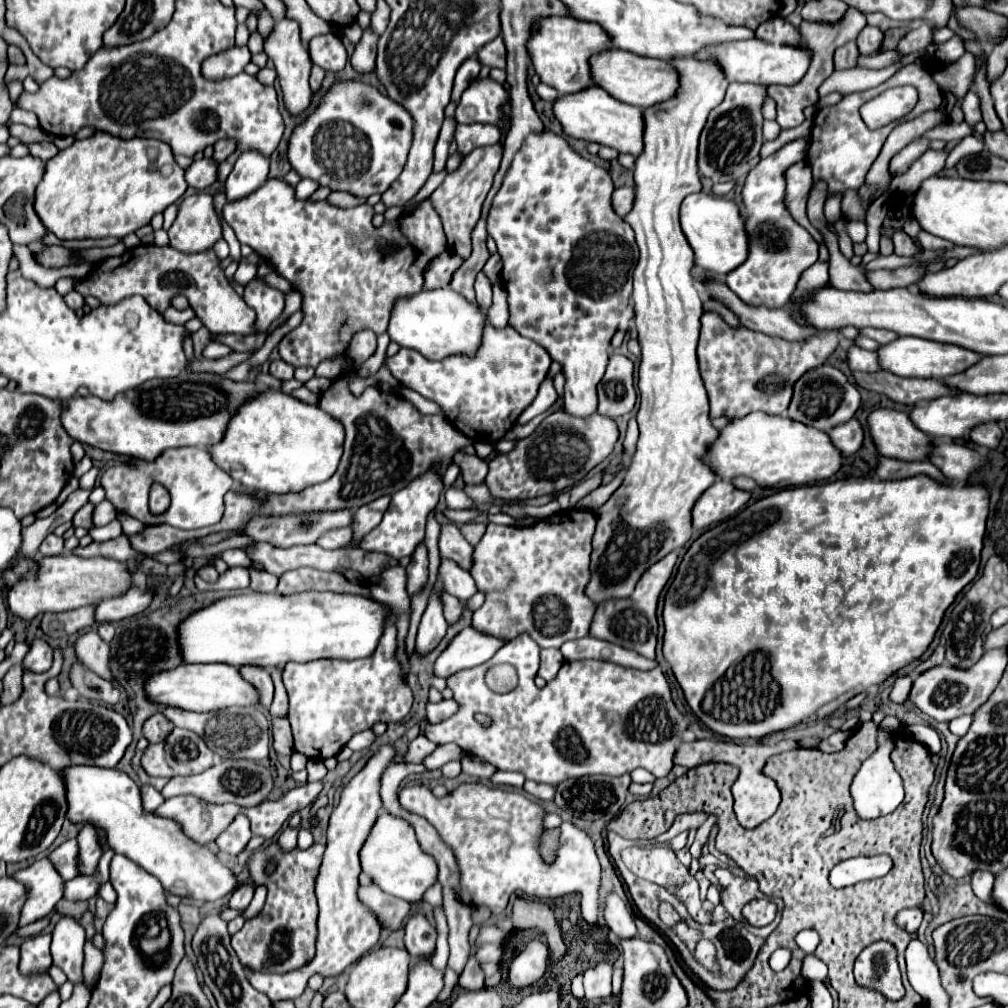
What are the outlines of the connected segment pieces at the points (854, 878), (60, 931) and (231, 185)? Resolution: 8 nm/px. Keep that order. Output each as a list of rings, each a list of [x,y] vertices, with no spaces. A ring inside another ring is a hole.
[[[855,856],[839,862],[831,872],[829,872],[829,882],[835,888],[845,888],[853,886],[861,880],[873,880],[881,878],[891,870],[891,860],[889,856]]]
[[[61,916],[53,930],[51,956],[53,964],[65,972],[69,982],[83,982],[81,964],[83,964],[83,944],[85,930],[73,916]]]
[[[249,150],[239,156],[235,168],[225,180],[225,196],[227,200],[243,200],[251,192],[259,190],[267,182],[269,160],[259,156],[259,152]]]

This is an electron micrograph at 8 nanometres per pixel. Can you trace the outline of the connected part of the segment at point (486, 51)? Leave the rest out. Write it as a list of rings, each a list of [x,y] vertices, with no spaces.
[[[497,36],[489,44],[485,44],[477,52],[477,58],[481,60],[481,64],[487,64],[491,68],[505,68],[507,66],[507,48],[503,42],[503,36]]]

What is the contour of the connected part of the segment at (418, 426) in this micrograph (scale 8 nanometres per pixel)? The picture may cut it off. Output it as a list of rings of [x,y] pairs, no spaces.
[[[347,376],[333,380],[333,384],[321,394],[319,406],[327,414],[339,418],[345,426],[345,452],[343,452],[343,458],[341,458],[341,464],[339,464],[335,476],[331,476],[331,480],[327,480],[323,484],[315,484],[315,486],[299,492],[299,494],[283,494],[283,496],[263,494],[269,498],[263,514],[309,512],[309,510],[321,512],[321,510],[329,510],[329,508],[355,508],[357,510],[359,506],[367,504],[369,500],[375,500],[385,494],[395,494],[397,490],[405,488],[417,474],[427,470],[427,466],[431,466],[433,462],[439,462],[441,470],[445,470],[453,458],[453,452],[457,448],[463,448],[463,444],[471,444],[471,438],[463,436],[463,432],[459,432],[447,418],[421,414],[409,400],[405,400],[397,392],[385,392],[377,386],[367,386],[361,396],[355,396],[349,390]]]

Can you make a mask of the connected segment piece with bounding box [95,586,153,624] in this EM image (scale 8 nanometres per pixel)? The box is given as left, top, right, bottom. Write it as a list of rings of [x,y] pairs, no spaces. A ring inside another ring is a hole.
[[[131,586],[125,596],[119,596],[115,600],[103,600],[103,604],[95,608],[95,622],[119,622],[129,616],[137,616],[149,606],[151,598],[151,592],[143,592],[137,586]]]

